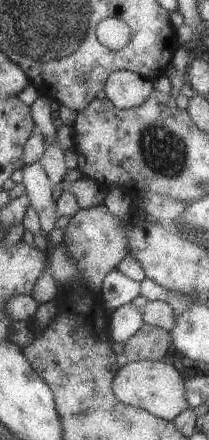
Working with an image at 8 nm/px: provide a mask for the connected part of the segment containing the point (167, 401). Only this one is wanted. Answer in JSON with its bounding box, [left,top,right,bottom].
[114,360,190,422]

